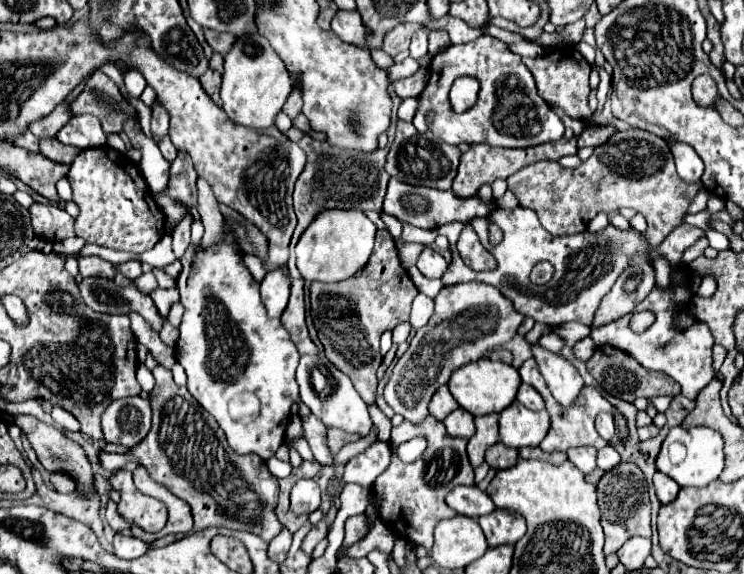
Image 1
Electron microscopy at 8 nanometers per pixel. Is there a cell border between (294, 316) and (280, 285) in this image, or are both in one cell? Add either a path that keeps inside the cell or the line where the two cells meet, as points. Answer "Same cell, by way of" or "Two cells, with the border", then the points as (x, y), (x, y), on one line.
Two cells, with the border (281, 318), (282, 313), (286, 310), (286, 307), (288, 306), (292, 280)

